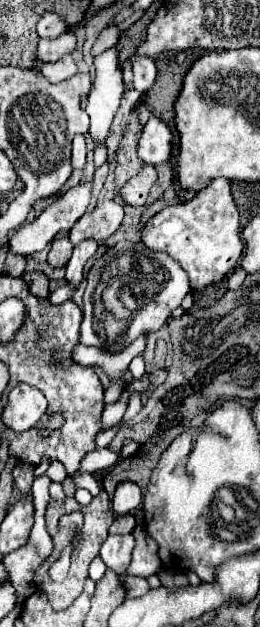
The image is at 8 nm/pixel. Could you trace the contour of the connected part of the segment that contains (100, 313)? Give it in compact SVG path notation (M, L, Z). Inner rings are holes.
M120 241L114 247L110 247L100 259L96 259L92 269L88 271L84 307L82 307L84 319L80 325L80 343L86 347L98 347L106 353L120 353L128 345L132 345L140 335L156 333L170 319L170 313L182 303L188 291L190 285L186 273L178 269L178 263L170 259L166 253L146 249L140 241ZM142 267L152 267L152 277L144 275Z

